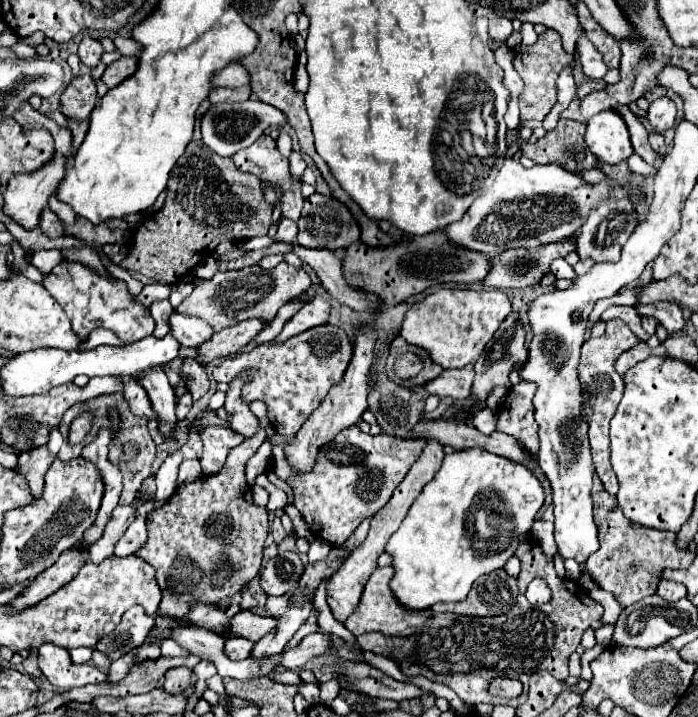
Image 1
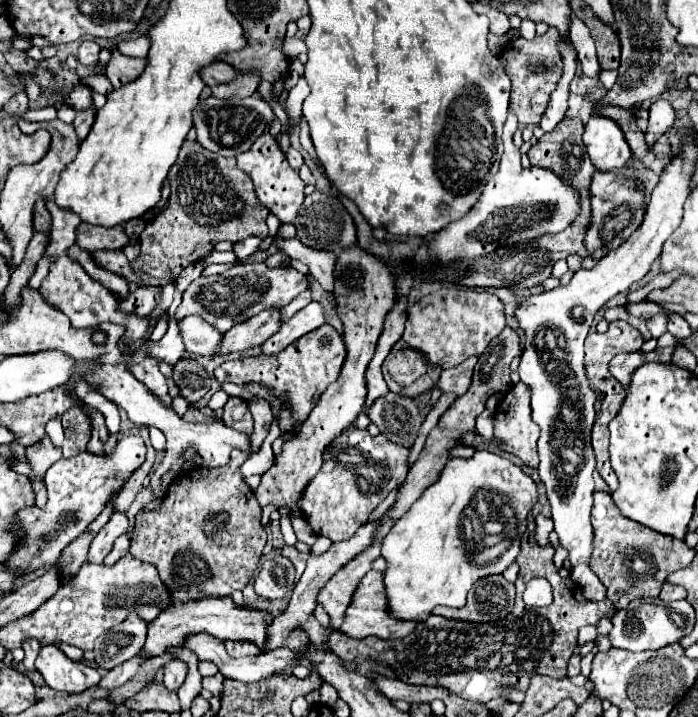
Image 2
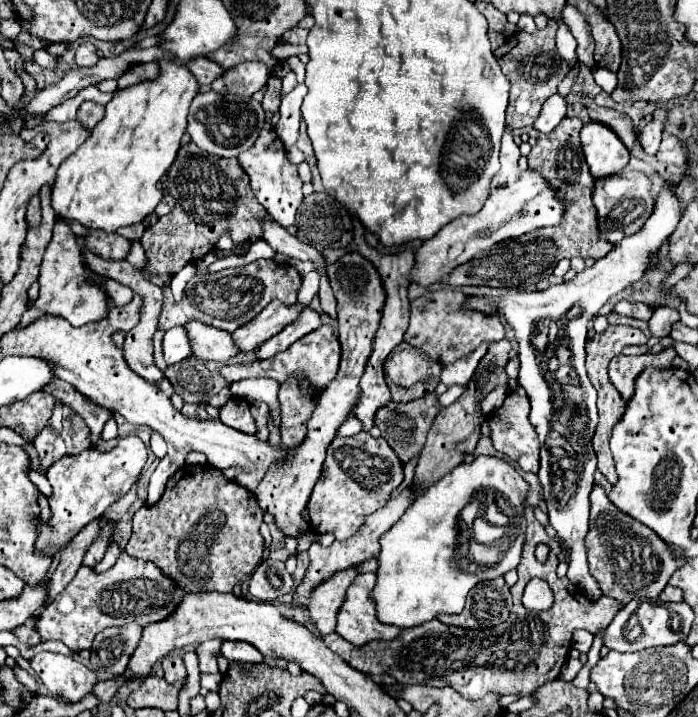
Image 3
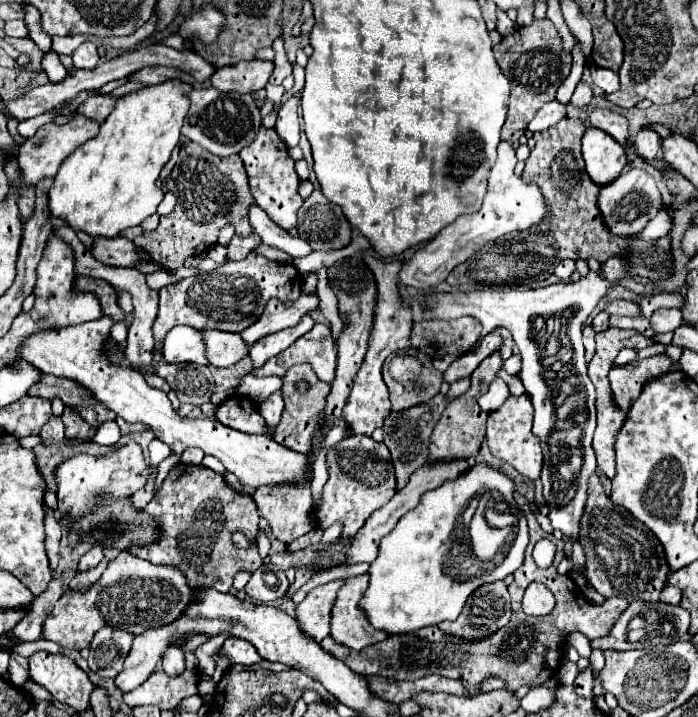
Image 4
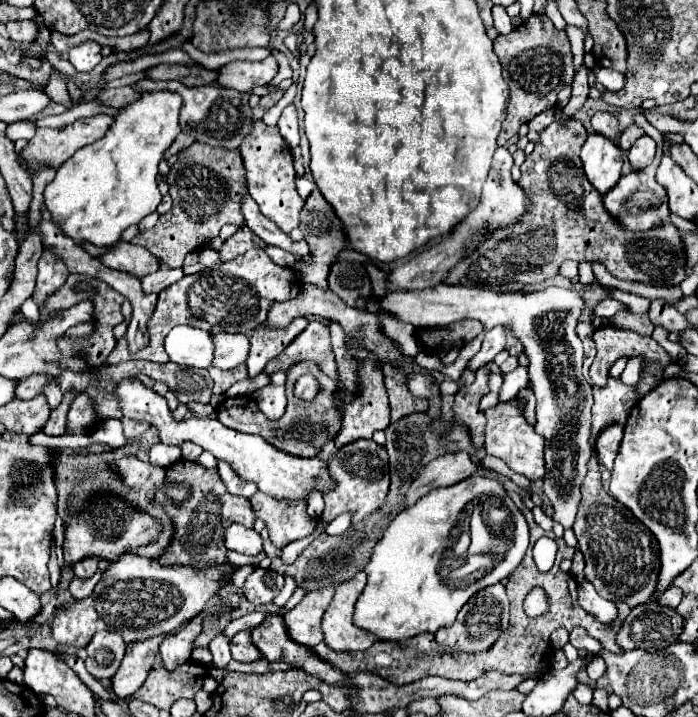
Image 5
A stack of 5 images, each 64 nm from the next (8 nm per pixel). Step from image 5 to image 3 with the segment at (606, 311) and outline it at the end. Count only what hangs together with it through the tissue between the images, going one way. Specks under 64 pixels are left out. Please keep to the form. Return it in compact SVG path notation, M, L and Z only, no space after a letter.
M618 302L614 306L614 312L618 314L624 314L624 316L632 316L632 318L638 318L638 320L650 320L654 308L648 306L648 304L642 304L642 302Z

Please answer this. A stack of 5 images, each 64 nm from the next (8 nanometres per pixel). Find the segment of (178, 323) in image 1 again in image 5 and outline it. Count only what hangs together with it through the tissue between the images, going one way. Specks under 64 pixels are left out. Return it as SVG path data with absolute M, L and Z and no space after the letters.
M212 334L212 344L216 346L214 350L214 364L220 370L232 370L238 364L246 362L248 358L248 350L250 350L250 342L248 336L244 334Z

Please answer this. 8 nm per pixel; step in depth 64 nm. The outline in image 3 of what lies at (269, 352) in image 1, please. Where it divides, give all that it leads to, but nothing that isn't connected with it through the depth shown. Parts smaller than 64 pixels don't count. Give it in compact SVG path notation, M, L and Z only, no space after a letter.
M322 324L314 332L300 338L300 342L294 342L288 350L284 350L272 358L266 358L264 362L254 360L254 362L240 362L240 364L224 364L220 374L226 382L240 382L244 378L272 378L278 384L288 382L290 376L298 376L298 388L304 394L310 394L314 390L326 388L328 382L332 382L332 378L338 374L340 358L342 358L342 348L340 348L340 342L338 342L334 330L326 324Z

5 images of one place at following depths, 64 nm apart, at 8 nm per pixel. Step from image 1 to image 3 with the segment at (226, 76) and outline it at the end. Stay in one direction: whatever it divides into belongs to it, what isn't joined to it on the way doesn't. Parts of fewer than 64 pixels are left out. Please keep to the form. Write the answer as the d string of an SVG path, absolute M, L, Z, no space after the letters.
M196 58L196 60L192 60L192 62L188 62L188 68L190 68L190 72L196 76L196 80L200 82L200 84L212 84L216 78L220 78L220 74L224 74L226 70L220 66L220 64L216 64L216 62L212 62L212 60L208 60L208 58Z

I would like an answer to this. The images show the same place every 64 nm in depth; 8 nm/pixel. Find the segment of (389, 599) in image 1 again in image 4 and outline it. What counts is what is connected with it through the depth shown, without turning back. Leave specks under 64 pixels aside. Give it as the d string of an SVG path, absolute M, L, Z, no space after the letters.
M368 574L348 578L340 588L336 604L332 608L332 630L330 636L348 648L362 650L370 644L384 640L390 634L372 628L368 618L364 618L364 610L360 610L360 598L368 588Z

